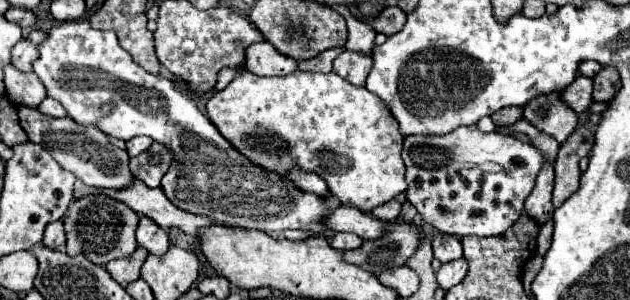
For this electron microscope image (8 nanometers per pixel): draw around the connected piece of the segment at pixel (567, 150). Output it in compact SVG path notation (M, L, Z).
M577 128L563 144L555 162L555 182L552 193L554 208L559 208L577 188L579 188L579 160L589 156L593 148L593 132L587 128Z

